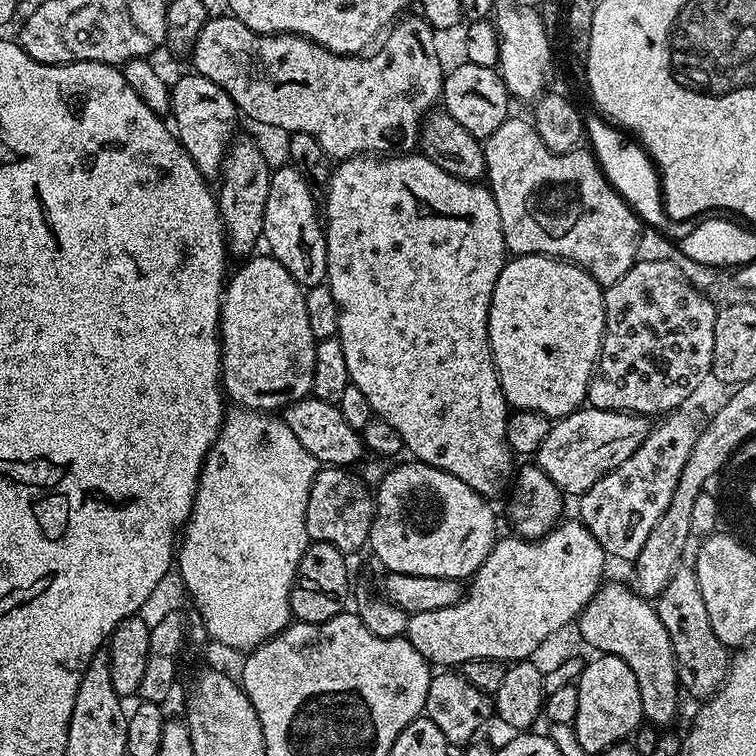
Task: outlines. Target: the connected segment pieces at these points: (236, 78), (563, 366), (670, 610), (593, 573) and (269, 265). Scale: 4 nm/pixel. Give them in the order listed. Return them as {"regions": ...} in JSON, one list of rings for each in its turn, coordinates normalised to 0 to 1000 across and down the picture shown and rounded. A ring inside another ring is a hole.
{"regions":[[[[536,20],[512,38],[508,60],[489,79],[475,73],[448,74],[403,48],[333,42],[313,21],[279,22],[254,57],[251,81],[258,99],[278,103],[339,164],[372,169],[376,177],[405,175],[440,213],[483,204],[540,204],[552,194],[562,153],[578,142],[587,119],[590,90],[577,75],[574,38],[554,20]]],[[[677,339],[659,362],[659,373],[653,378],[646,417],[646,446],[659,505],[664,511],[664,521],[672,536],[683,542],[701,542],[726,553],[753,550],[755,545],[761,545],[774,533],[778,507],[783,503],[783,495],[788,491],[788,478],[794,474],[794,459],[799,446],[799,381],[766,349],[758,349],[733,339]]],[[[909,749],[896,751],[886,770],[881,770],[881,780],[866,790],[865,803],[890,852],[898,909],[925,929],[935,926],[952,914],[963,897],[966,862],[950,849],[950,839],[939,833],[939,812],[934,812],[934,800],[929,798],[929,780],[923,780],[919,755]]],[[[766,687],[750,688],[735,693],[730,702],[722,705],[713,714],[693,714],[681,706],[672,706],[668,714],[667,710],[657,713],[648,728],[648,733],[640,739],[635,755],[622,765],[622,771],[618,774],[614,787],[608,790],[607,796],[601,802],[590,802],[590,807],[569,807],[563,812],[541,815],[537,845],[548,854],[548,860],[553,860],[553,865],[558,865],[567,880],[571,881],[612,881],[627,870],[653,870],[668,876],[681,876],[708,869],[710,866],[708,862],[713,860],[714,851],[718,847],[728,845],[734,836],[743,835],[751,824],[755,827],[763,819],[771,804],[792,782],[796,769],[800,766],[799,741],[802,742],[802,733],[796,728],[796,722],[788,716],[786,706],[780,706],[780,701],[775,701],[775,696],[767,692]]],[[[348,337],[324,343],[308,365],[306,361],[296,382],[291,399],[291,501],[308,536],[360,548],[411,520],[419,450],[410,437],[410,415],[405,415],[403,382],[384,368],[384,357],[373,347]]]]}

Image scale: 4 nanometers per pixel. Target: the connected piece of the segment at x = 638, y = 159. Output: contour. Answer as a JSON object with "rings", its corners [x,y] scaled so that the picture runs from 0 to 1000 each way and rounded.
{"rings":[[[779,152],[774,157],[774,176],[778,188],[783,190],[780,192],[782,200],[792,214],[799,233],[815,250],[815,254],[835,271],[837,279],[853,298],[860,296],[862,300],[878,306],[881,311],[890,315],[890,319],[898,320],[918,307],[929,292],[926,286],[914,286],[913,290],[897,292],[882,286],[882,280],[878,278],[870,225],[851,194],[798,155],[788,153]]]}

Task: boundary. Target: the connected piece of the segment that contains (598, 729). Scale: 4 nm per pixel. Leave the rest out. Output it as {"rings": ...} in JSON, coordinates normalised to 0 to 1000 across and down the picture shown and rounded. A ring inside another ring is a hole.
{"rings":[[[794,865],[787,870],[790,873],[779,872],[774,877],[767,898],[761,903],[765,913],[765,944],[759,967],[762,984],[770,993],[792,997],[807,987],[827,983],[853,956],[853,951],[849,919],[839,886],[815,868]]]}

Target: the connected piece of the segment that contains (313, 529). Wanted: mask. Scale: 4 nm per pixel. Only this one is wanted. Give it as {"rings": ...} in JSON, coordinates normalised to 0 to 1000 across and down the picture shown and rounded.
{"rings":[[[427,618],[419,623],[411,640],[405,669],[405,701],[409,716],[437,717],[458,733],[467,733],[488,718],[492,708],[492,684],[497,669],[491,649],[459,620]]]}

